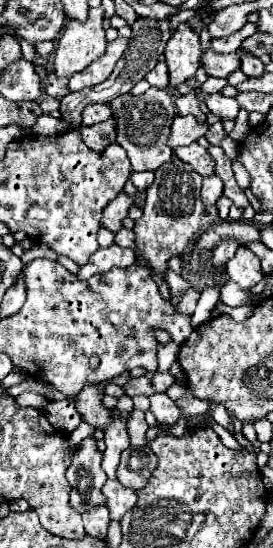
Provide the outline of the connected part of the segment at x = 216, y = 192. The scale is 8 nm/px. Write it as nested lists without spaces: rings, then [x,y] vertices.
[[[216,175],[204,177],[204,183],[202,183],[202,203],[204,205],[214,205],[220,195],[222,195],[222,179],[216,177]]]

